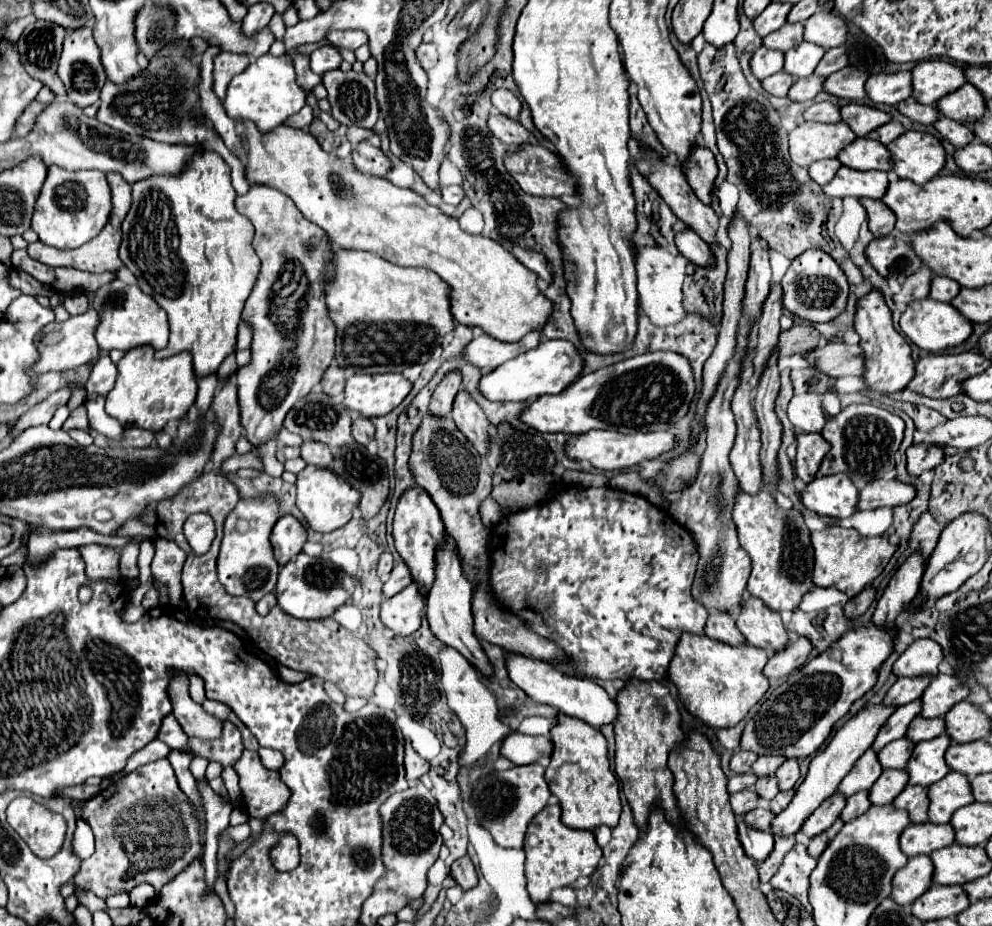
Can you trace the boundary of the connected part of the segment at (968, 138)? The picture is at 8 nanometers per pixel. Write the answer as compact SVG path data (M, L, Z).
M939 117L933 127L939 131L939 135L943 139L947 139L953 147L965 147L969 145L975 137L973 137L973 131L953 119L947 119L947 117Z

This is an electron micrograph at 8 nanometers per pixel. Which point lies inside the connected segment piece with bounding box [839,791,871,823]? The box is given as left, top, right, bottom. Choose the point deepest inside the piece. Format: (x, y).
(857, 804)

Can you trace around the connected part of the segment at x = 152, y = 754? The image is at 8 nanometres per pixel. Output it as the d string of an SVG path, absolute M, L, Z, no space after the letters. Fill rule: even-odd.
M155 739L155 741L151 741L149 745L145 745L145 749L139 749L137 753L133 753L133 757L129 757L129 765L125 765L123 775L135 771L137 767L141 767L141 765L145 765L145 763L163 759L163 757L167 757L167 753L169 753L169 747L167 747L163 741Z

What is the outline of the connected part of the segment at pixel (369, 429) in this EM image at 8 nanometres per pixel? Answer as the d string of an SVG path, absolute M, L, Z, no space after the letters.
M365 417L355 419L353 425L351 425L351 429L353 429L353 437L355 437L355 441L361 443L361 445L367 445L367 443L373 439L373 433L375 433L373 423L371 423L369 419L365 419Z

